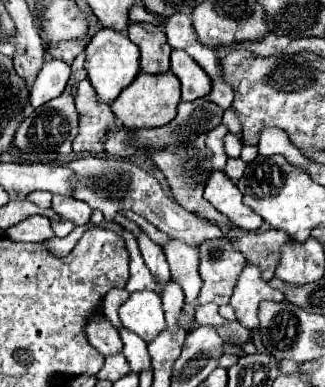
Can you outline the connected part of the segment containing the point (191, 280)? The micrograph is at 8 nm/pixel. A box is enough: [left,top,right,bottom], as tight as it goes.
[164,239,202,303]

